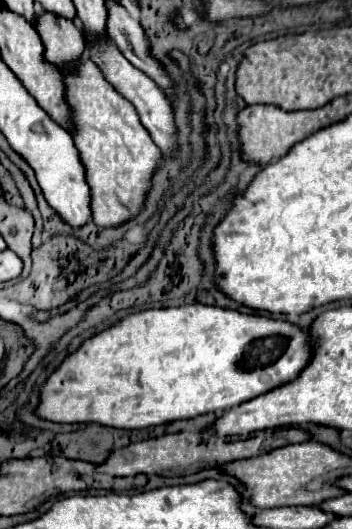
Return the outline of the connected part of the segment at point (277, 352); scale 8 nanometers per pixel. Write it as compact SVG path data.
M208 305L148 309L86 339L70 353L40 389L36 415L52 423L98 423L114 429L146 429L210 411L232 409L260 393L294 379L310 361L310 337L286 321L242 315Z

